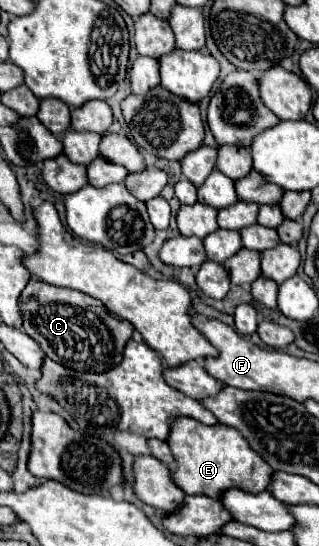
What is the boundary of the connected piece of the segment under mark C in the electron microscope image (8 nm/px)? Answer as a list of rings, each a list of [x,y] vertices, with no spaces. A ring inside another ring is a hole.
[[[31,280],[21,294],[23,330],[57,364],[77,372],[109,372],[123,360],[123,348],[133,334],[133,324],[115,318],[99,300]]]

